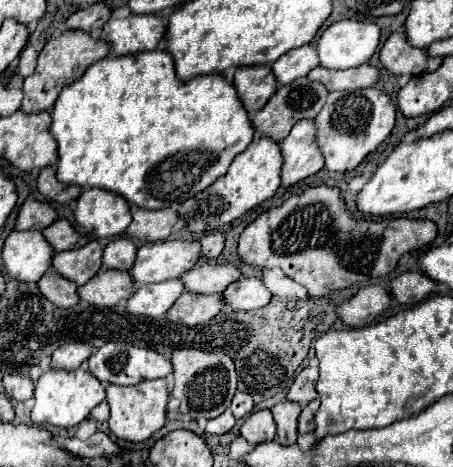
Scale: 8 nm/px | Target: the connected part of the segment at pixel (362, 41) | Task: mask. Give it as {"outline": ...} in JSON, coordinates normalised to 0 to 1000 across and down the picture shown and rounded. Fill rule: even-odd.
{"outline":[[[755,41],[733,49],[702,88],[706,139],[720,148],[773,148],[808,135],[839,92],[830,49]]]}

